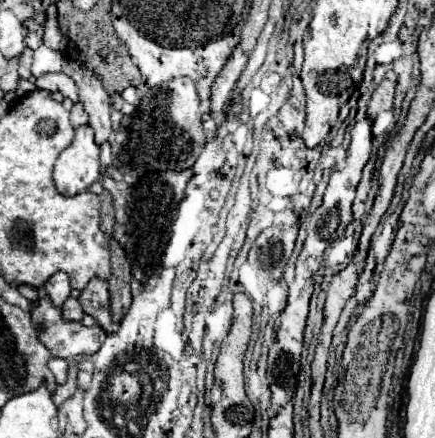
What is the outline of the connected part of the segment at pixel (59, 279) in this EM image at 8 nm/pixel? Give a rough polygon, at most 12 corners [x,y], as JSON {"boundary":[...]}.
{"boundary":[[55,273],[45,291],[55,307],[61,307],[71,293],[69,277]]}

